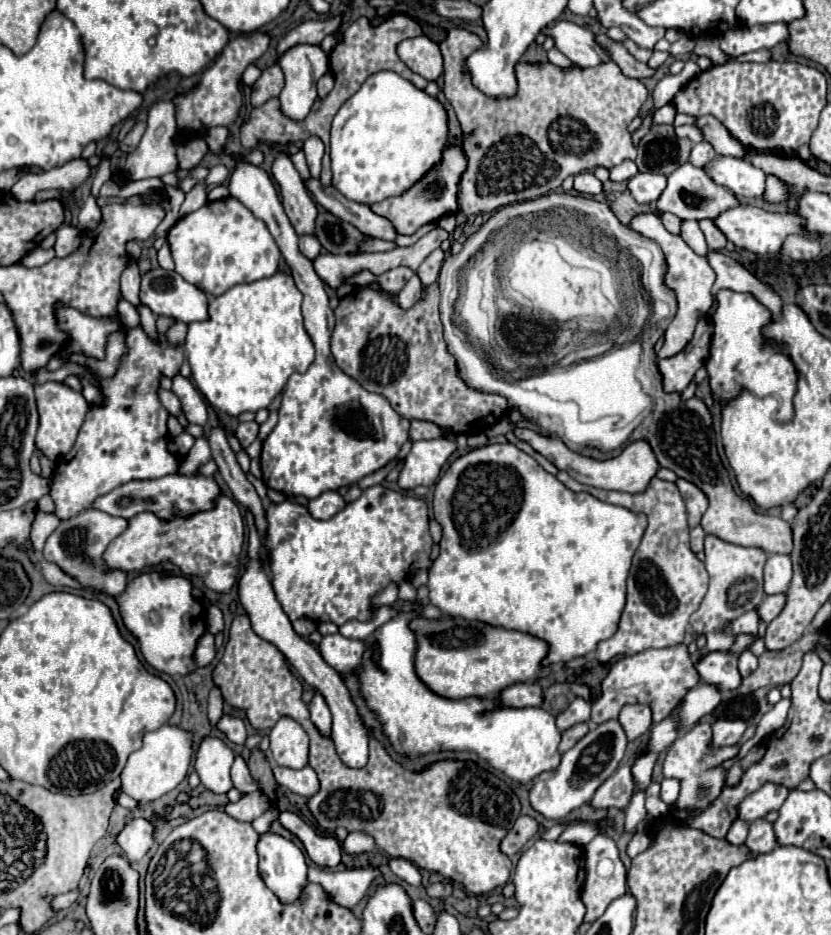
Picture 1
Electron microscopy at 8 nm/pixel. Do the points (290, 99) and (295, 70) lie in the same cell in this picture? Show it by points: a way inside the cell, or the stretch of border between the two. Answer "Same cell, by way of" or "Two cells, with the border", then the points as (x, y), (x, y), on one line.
Same cell, by way of (291, 85)

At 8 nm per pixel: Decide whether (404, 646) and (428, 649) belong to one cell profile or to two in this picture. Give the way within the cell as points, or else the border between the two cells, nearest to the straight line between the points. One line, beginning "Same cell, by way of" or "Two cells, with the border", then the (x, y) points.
Two cells, with the border (420, 612), (409, 624), (417, 640), (414, 656), (415, 673), (432, 692), (444, 698), (452, 699)

